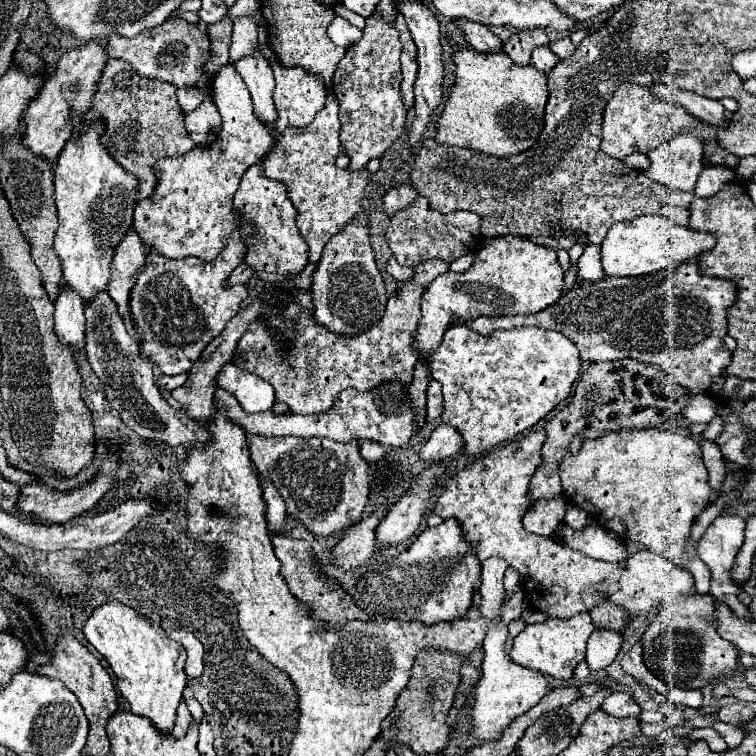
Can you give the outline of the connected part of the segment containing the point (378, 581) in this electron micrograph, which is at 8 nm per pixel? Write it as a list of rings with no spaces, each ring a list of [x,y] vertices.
[[[452,519],[442,521],[438,527],[428,527],[422,531],[416,541],[410,545],[408,551],[400,553],[392,559],[392,563],[384,563],[378,569],[370,569],[364,577],[358,579],[358,589],[362,593],[362,601],[376,613],[384,615],[386,619],[402,619],[402,621],[424,621],[424,623],[438,623],[464,617],[468,607],[472,605],[474,587],[480,585],[480,561],[476,559],[470,545],[462,539],[462,531],[458,523]]]

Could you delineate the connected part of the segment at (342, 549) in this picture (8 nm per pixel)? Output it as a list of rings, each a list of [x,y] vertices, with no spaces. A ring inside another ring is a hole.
[[[390,505],[374,507],[372,515],[364,517],[360,523],[356,523],[346,531],[346,535],[334,547],[336,567],[348,571],[368,563],[370,557],[376,555],[376,527],[380,519],[388,513],[388,509]]]

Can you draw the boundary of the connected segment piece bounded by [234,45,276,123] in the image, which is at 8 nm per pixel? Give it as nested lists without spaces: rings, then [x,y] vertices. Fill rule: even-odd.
[[[256,45],[256,51],[252,55],[246,55],[242,59],[238,59],[234,69],[244,79],[246,87],[252,93],[254,113],[262,121],[268,121],[268,123],[274,121],[276,119],[276,111],[274,111],[274,103],[272,103],[274,75],[272,75],[272,69],[270,69],[268,61],[264,59],[264,55],[260,51],[260,45]]]

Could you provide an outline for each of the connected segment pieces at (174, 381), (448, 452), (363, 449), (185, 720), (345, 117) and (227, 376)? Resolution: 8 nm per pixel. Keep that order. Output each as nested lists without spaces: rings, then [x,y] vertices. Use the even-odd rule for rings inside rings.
[[[182,373],[182,375],[178,375],[178,377],[166,377],[166,375],[162,375],[162,377],[158,379],[158,387],[172,391],[172,389],[176,389],[176,387],[182,387],[188,379],[190,379],[190,373]]]
[[[438,425],[426,445],[420,449],[420,459],[424,461],[442,461],[454,457],[462,447],[462,437],[450,425]]]
[[[363,441],[360,445],[360,453],[362,453],[362,457],[364,457],[366,461],[370,461],[370,463],[378,463],[380,459],[384,459],[386,449],[379,443]]]
[[[180,703],[180,707],[178,707],[178,715],[176,715],[176,723],[174,723],[174,727],[170,729],[170,735],[172,735],[172,737],[176,737],[176,735],[184,735],[184,733],[188,731],[190,719],[192,719],[192,715],[190,715],[186,703]]]
[[[374,11],[366,19],[366,29],[364,37],[348,47],[342,63],[338,63],[338,71],[334,73],[334,93],[338,95],[340,103],[340,141],[350,157],[350,169],[362,169],[366,163],[374,157],[382,157],[382,153],[406,131],[406,111],[402,111],[402,101],[400,101],[400,53],[402,53],[402,43],[398,37],[398,31],[394,25],[386,23],[384,17]]]
[[[226,363],[218,373],[218,387],[230,391],[248,413],[268,411],[274,405],[274,389],[262,377],[250,375],[238,369],[234,363]]]

